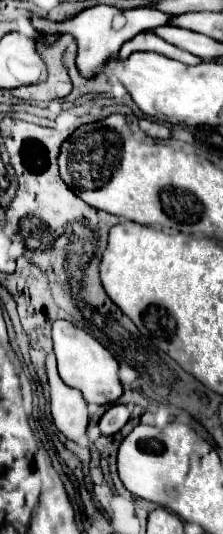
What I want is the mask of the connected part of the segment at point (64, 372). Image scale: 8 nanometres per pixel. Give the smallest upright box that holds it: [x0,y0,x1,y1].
[52,320,122,404]

